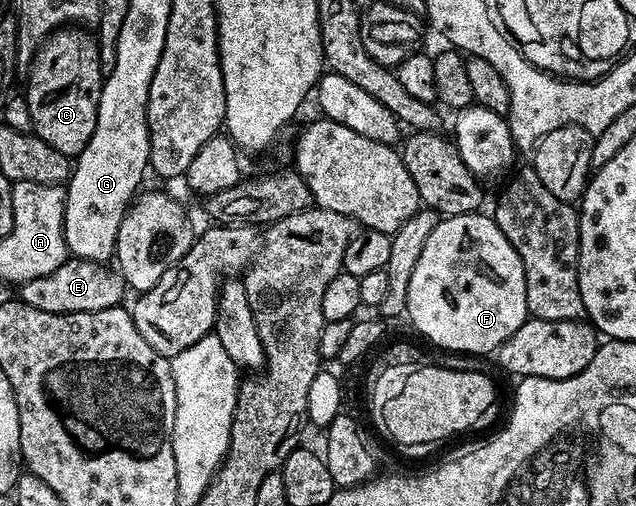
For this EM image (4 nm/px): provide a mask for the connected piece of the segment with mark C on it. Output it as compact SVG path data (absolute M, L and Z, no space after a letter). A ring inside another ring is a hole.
M67 26L53 32L38 47L24 89L34 135L48 142L52 150L60 150L60 154L71 158L81 154L92 138L92 130L96 130L104 79L98 41L86 32L89 31L78 26Z

